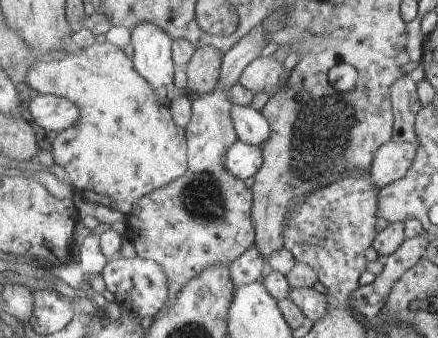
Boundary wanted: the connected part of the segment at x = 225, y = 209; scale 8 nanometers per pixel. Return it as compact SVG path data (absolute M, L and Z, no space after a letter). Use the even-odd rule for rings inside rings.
M221 85L212 92L194 97L192 102L193 114L186 127L189 147L187 172L141 197L126 218L130 233L135 237L136 256L158 262L167 271L168 302L172 304L192 278L212 266L232 265L255 245L256 238L253 221L250 221L254 193L246 187L243 179L237 178L226 167L225 162L228 150L239 140L232 115L234 104Z

